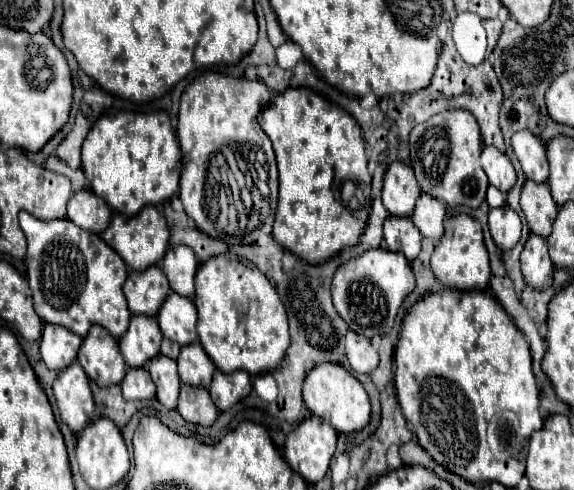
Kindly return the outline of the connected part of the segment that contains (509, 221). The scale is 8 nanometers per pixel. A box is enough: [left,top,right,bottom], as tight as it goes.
[489,206,521,250]

